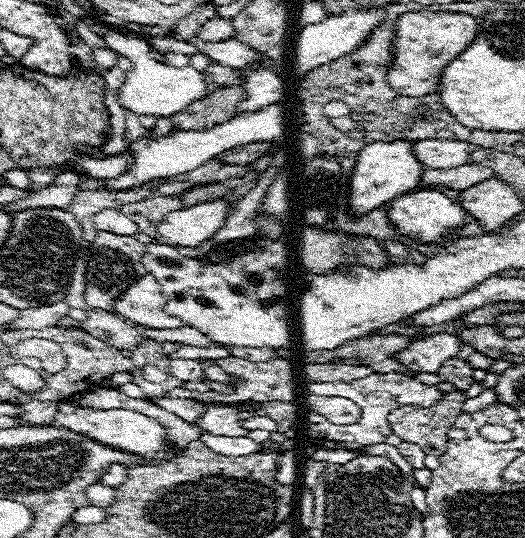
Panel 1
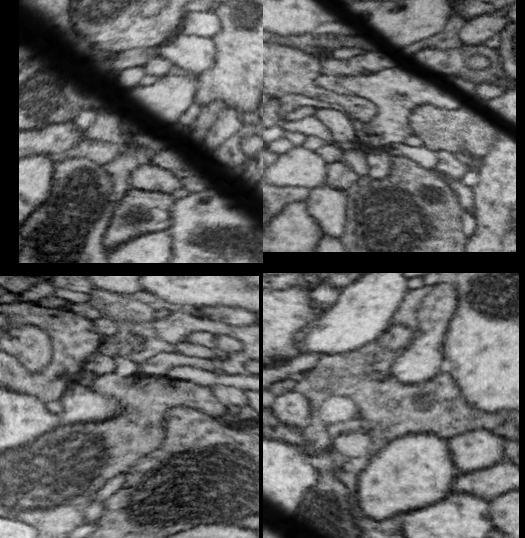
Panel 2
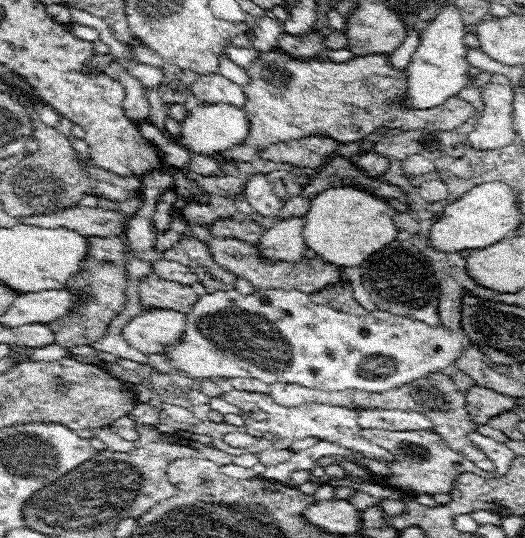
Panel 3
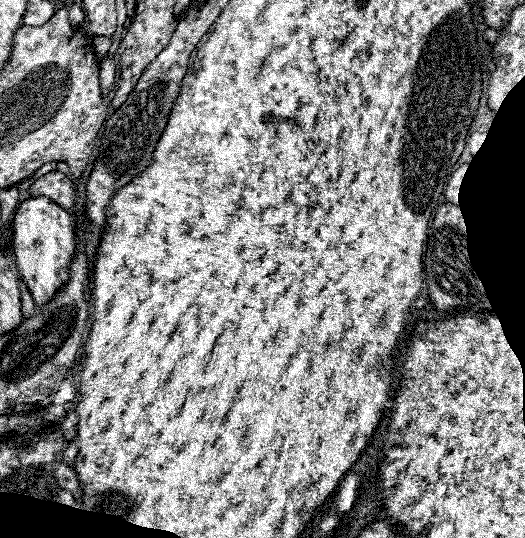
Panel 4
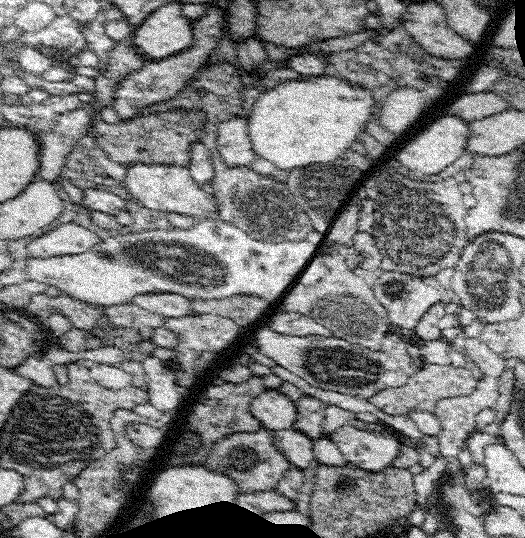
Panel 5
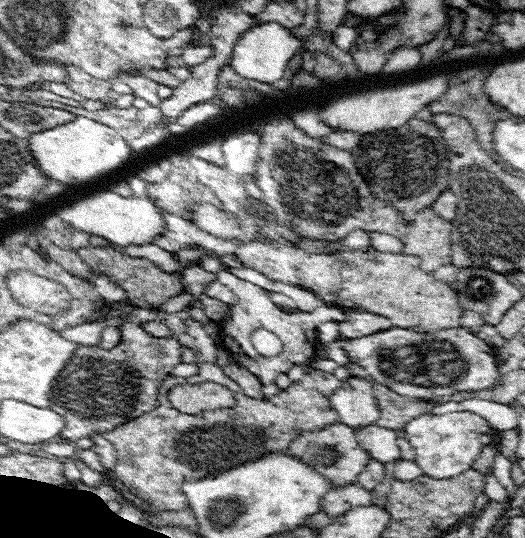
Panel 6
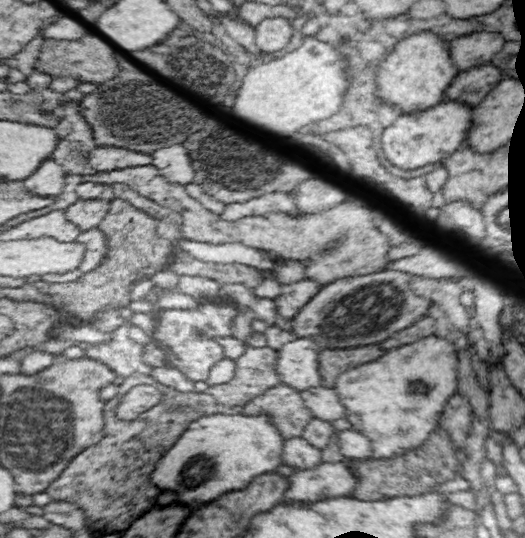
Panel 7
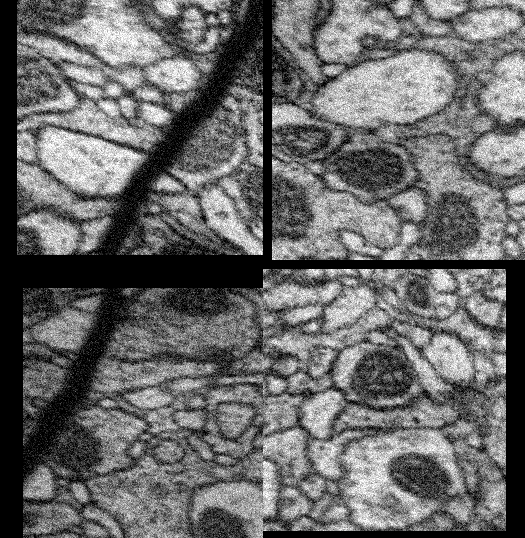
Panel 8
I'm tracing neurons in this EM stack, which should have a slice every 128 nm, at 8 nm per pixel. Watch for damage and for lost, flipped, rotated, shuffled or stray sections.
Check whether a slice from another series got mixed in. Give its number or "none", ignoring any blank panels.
4

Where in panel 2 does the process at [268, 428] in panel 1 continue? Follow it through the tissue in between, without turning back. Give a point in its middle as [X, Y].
[230, 397]

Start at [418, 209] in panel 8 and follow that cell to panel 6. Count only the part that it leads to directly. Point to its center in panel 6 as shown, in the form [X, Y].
[446, 203]

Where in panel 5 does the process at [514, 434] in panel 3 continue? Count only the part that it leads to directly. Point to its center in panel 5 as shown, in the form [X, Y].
[428, 330]

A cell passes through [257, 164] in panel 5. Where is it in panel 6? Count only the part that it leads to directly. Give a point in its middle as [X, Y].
[347, 142]

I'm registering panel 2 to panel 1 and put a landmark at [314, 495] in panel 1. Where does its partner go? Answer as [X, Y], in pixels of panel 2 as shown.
[342, 210]

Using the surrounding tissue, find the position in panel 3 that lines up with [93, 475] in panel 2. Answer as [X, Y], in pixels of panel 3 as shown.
[120, 505]

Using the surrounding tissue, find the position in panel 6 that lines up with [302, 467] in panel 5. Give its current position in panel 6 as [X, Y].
[377, 468]

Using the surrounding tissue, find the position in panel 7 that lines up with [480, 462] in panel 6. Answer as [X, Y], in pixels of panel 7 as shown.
[438, 419]

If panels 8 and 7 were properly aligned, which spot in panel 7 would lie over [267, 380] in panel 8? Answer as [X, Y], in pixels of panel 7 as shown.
[245, 324]

